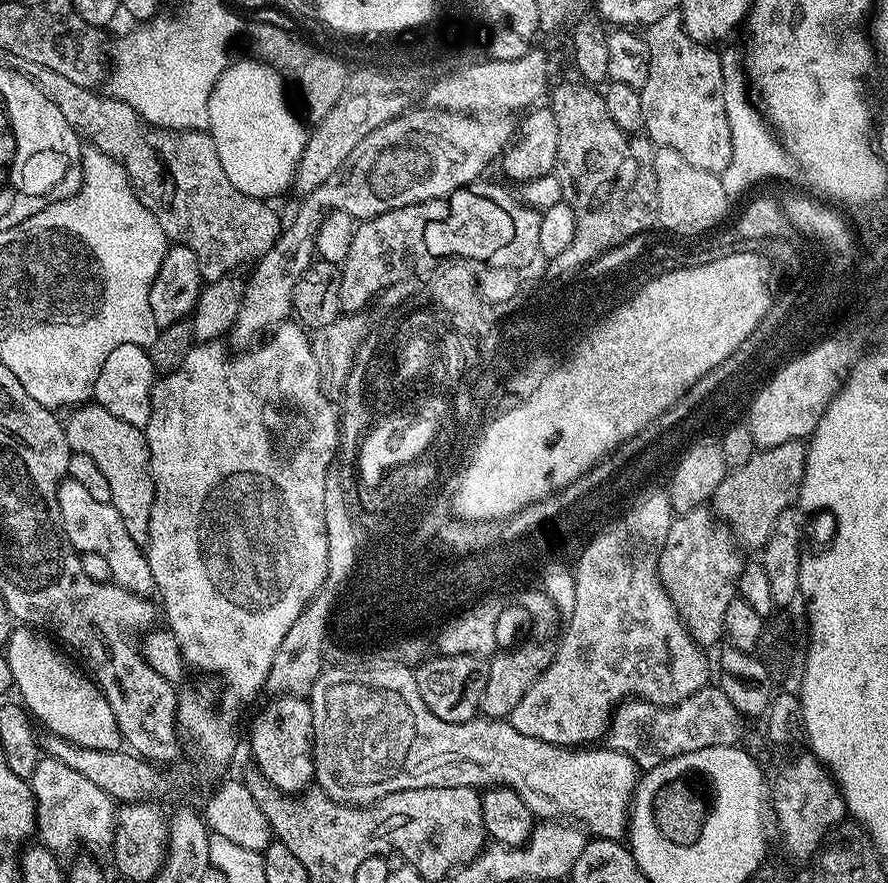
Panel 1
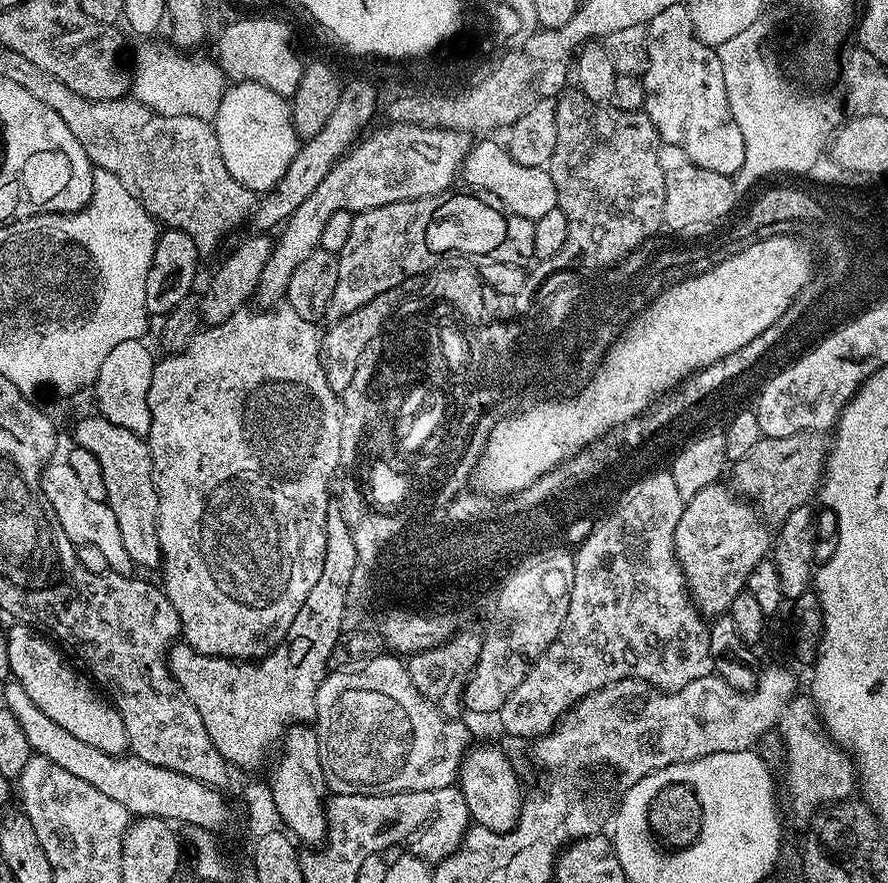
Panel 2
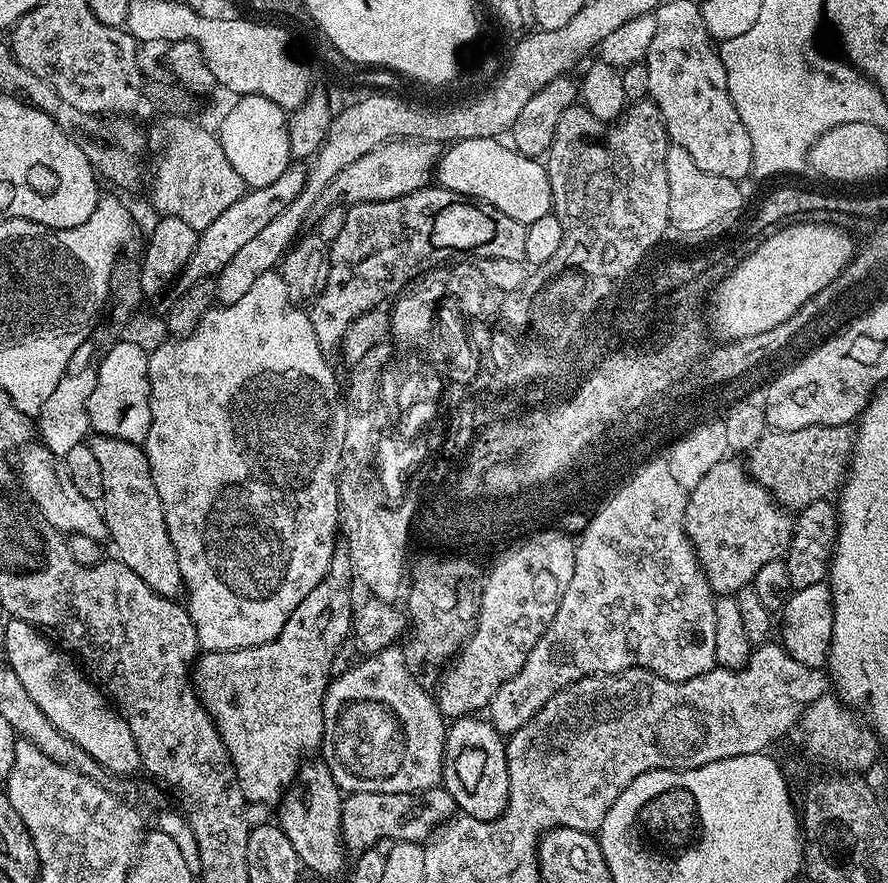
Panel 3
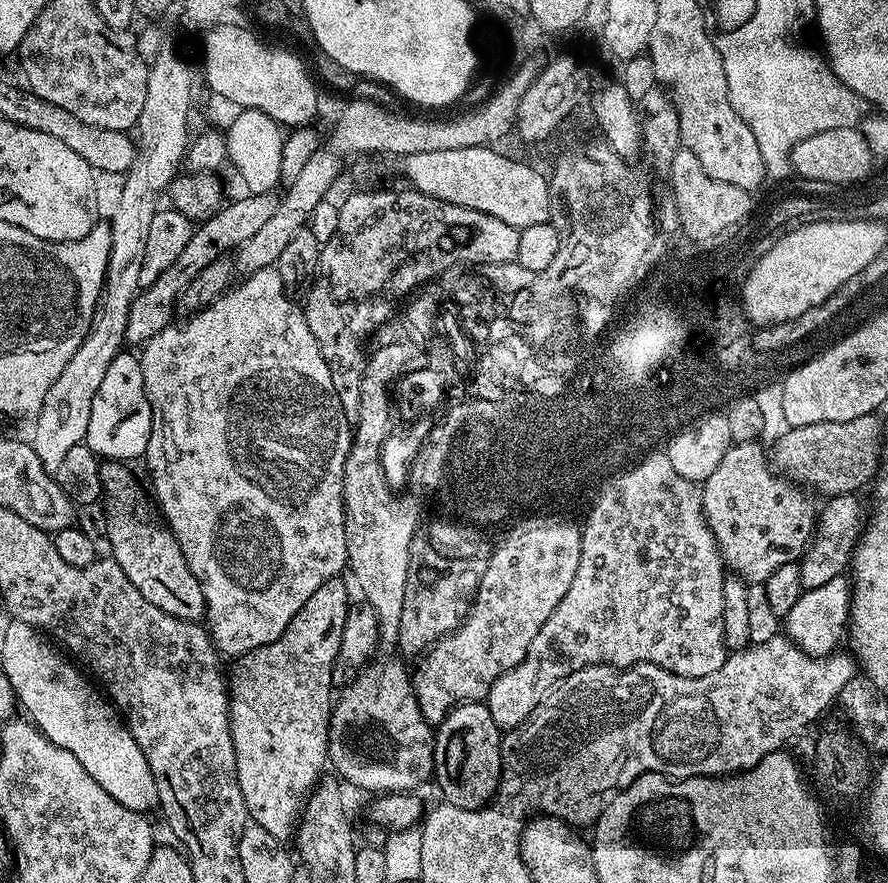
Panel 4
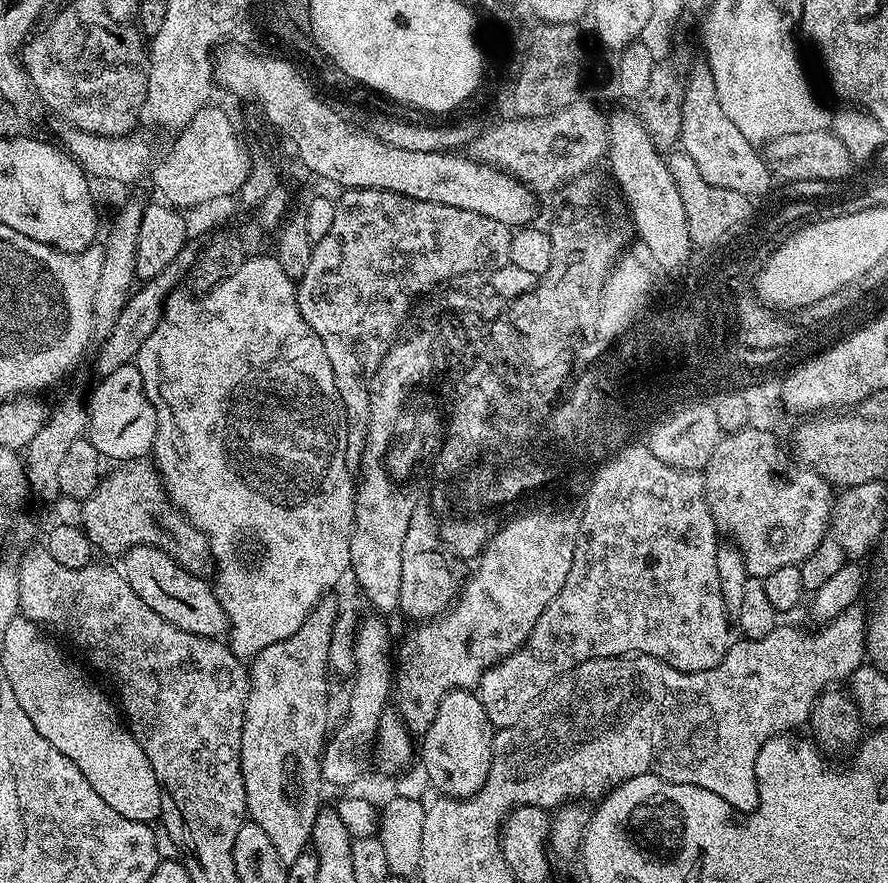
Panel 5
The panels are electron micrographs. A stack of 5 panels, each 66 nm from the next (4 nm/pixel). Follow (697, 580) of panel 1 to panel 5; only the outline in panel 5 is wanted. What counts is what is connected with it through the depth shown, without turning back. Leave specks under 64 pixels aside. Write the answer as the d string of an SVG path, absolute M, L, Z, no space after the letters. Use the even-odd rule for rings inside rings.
M747 426L739 432L732 432L718 442L710 462L702 469L706 486L706 502L712 511L717 529L724 532L729 541L741 552L749 577L763 578L774 574L778 566L801 564L814 550L828 529L828 520L832 517L834 488L813 468L797 462L789 449L776 441L772 432L764 428Z

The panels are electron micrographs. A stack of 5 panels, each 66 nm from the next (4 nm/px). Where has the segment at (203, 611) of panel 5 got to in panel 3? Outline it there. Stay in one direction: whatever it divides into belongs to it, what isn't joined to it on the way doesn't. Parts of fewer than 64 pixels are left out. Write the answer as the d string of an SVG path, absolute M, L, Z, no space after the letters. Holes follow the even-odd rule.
M99 434L91 437L90 446L94 450L94 458L98 458L98 467L102 469L102 511L108 527L108 540L116 547L115 559L125 568L134 570L150 590L168 600L176 600L184 592L184 579L182 570L178 570L178 554L174 554L174 542L170 542L170 530L166 530L162 498L158 498L158 490L152 484L152 467L143 447Z

